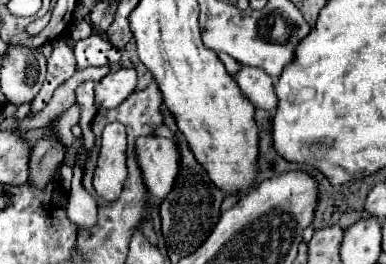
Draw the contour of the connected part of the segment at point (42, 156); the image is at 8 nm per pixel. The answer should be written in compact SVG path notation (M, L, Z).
M51 132L41 138L29 154L29 184L35 188L45 188L45 184L57 174L57 164L65 158L65 148L59 144L57 136Z

